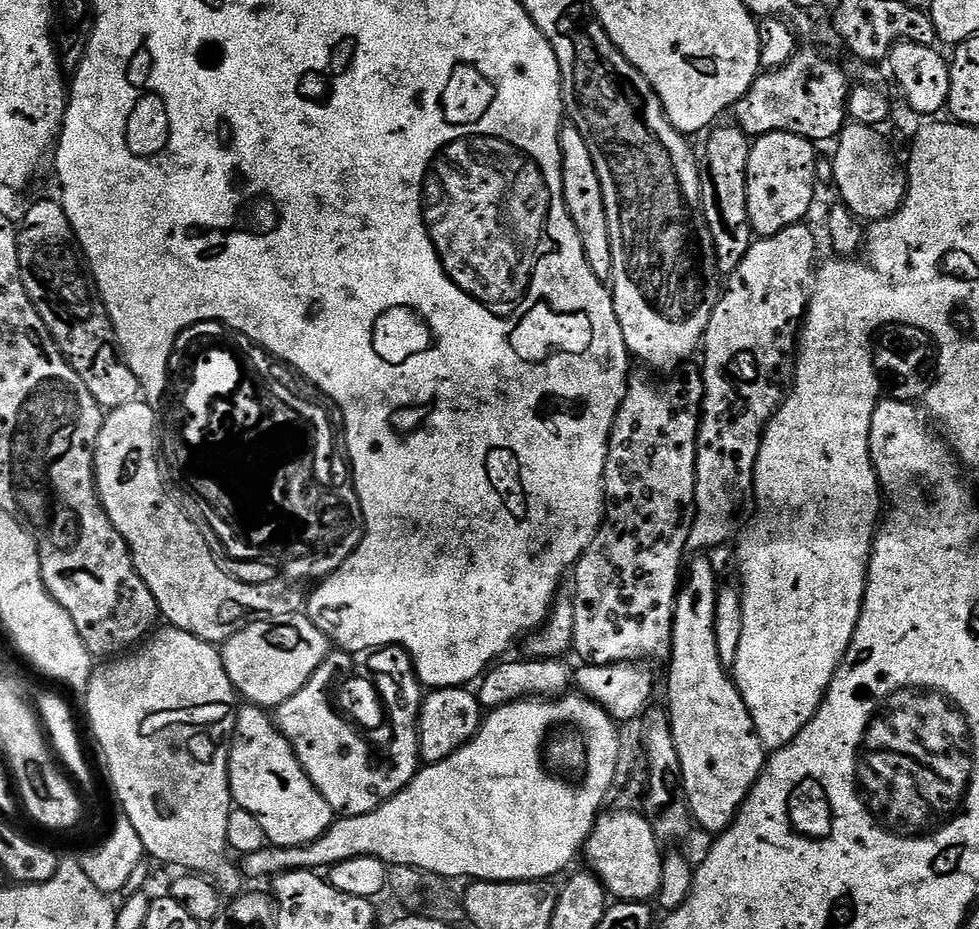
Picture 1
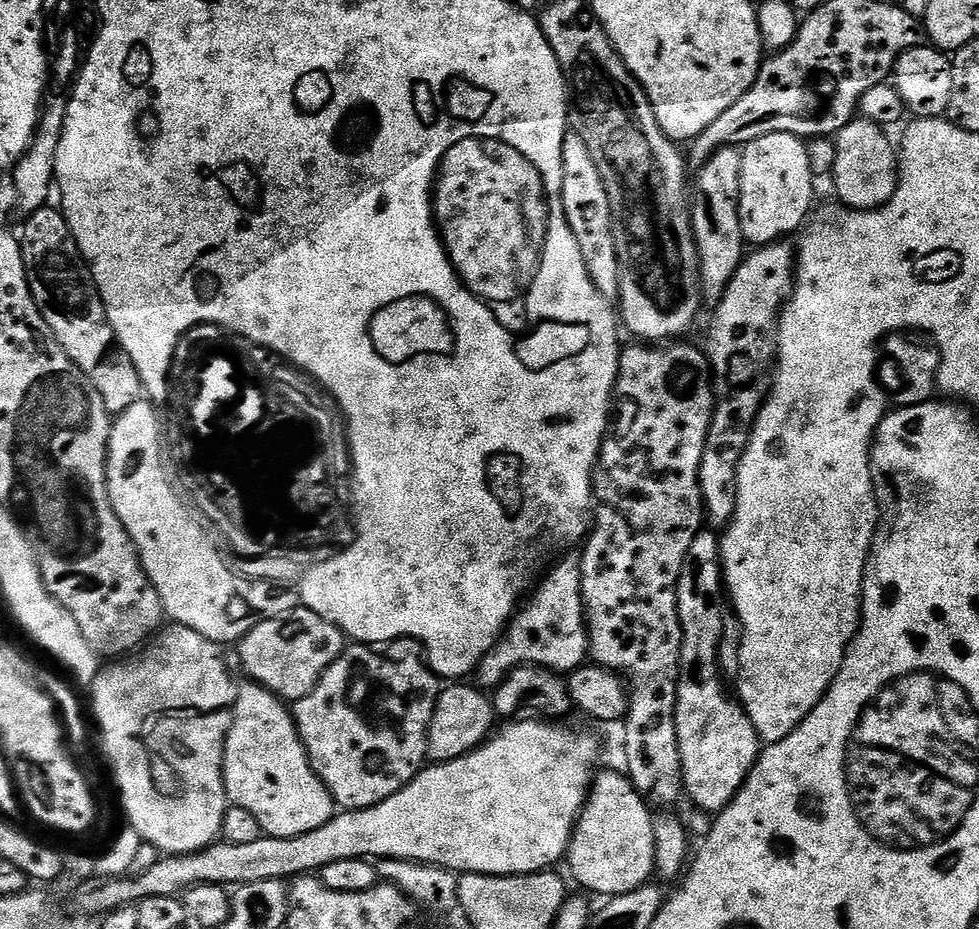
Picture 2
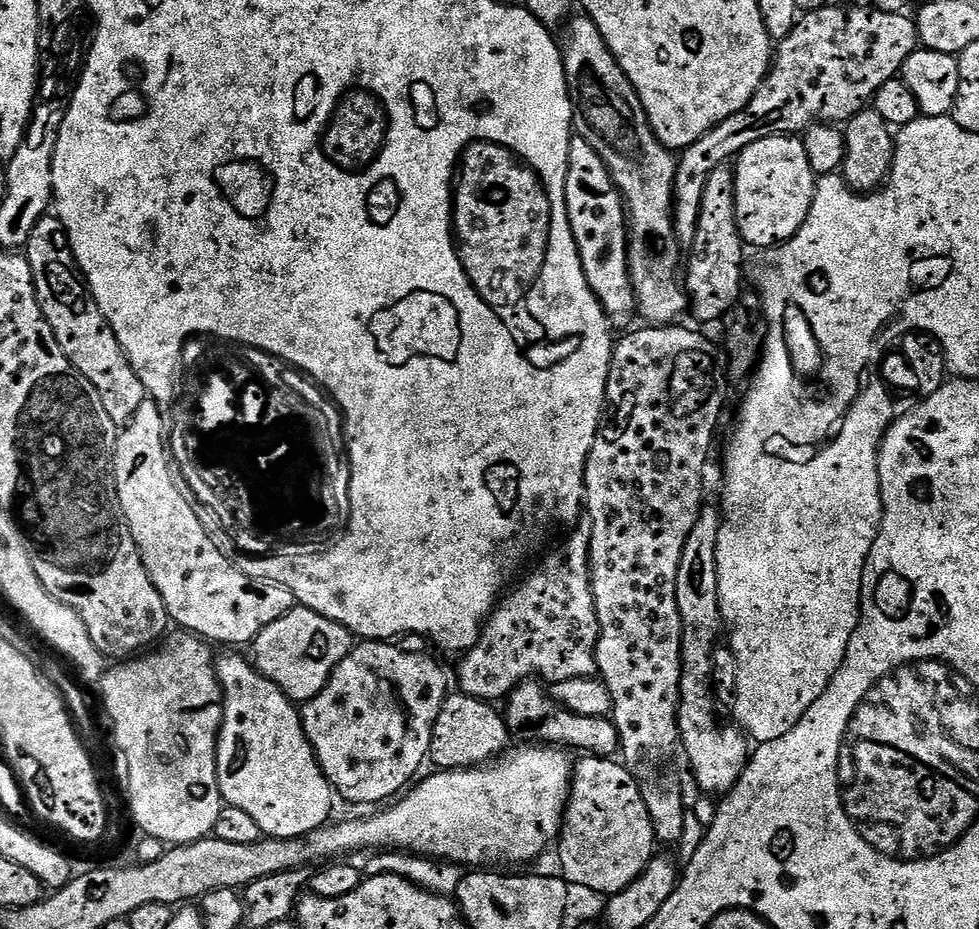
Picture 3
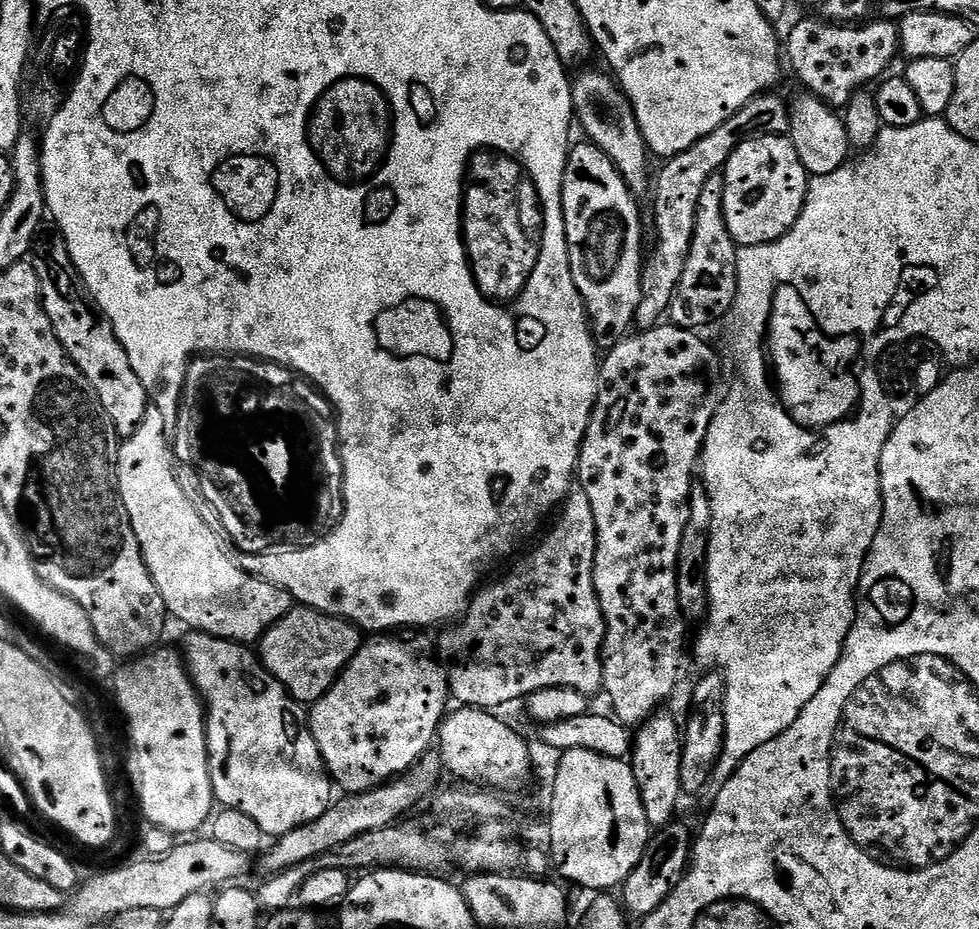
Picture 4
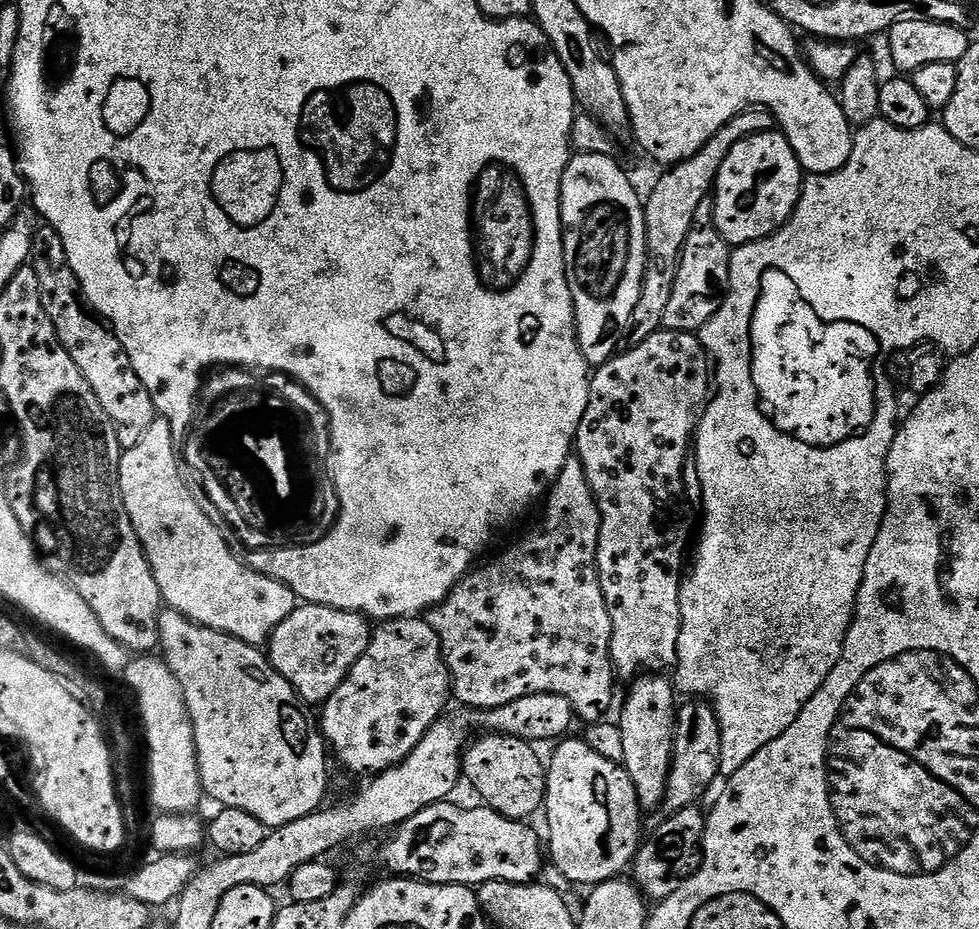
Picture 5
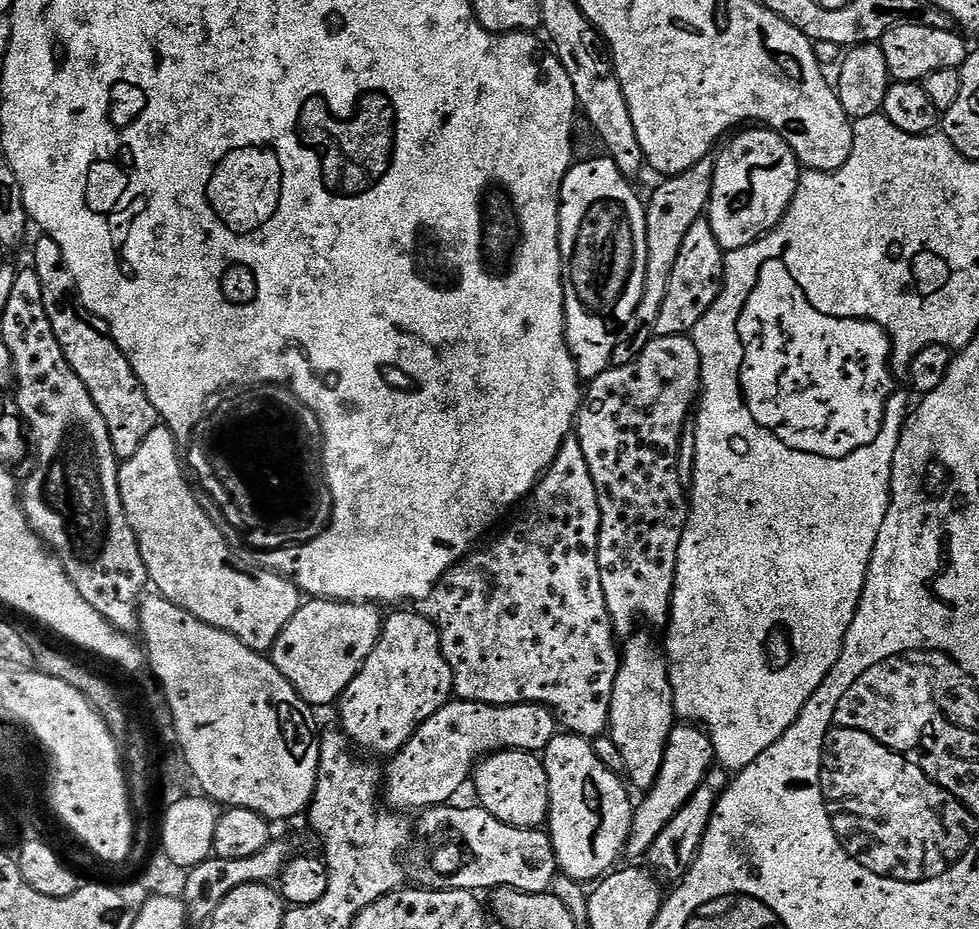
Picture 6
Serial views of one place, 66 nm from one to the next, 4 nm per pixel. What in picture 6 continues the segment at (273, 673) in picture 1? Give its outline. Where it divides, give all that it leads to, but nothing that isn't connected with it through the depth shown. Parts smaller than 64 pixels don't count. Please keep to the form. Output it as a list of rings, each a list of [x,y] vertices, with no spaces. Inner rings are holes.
[[[309,599],[301,603],[294,618],[290,618],[276,639],[270,653],[272,665],[308,704],[335,705],[380,640],[380,612],[381,609],[371,602]]]

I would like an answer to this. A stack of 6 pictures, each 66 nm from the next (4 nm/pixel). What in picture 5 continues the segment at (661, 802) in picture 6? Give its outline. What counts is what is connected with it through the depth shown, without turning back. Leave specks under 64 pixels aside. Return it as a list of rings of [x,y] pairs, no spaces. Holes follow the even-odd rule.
[[[688,702],[676,713],[676,737],[672,748],[672,769],[668,775],[668,790],[664,793],[662,805],[665,813],[671,814],[683,808],[693,807],[696,799],[721,775],[720,719],[716,710],[708,702]]]

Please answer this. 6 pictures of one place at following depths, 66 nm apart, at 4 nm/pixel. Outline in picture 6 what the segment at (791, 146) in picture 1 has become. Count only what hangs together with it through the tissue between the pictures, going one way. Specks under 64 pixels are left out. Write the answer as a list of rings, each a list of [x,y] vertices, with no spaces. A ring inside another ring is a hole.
[[[752,126],[737,131],[728,142],[715,157],[714,182],[706,209],[710,230],[725,253],[750,246],[778,226],[798,190],[802,171],[794,150],[771,128]]]

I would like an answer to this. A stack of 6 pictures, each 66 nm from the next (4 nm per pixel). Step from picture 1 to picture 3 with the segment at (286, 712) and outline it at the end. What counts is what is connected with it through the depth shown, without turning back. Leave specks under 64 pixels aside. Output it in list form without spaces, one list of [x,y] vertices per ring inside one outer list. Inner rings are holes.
[[[364,640],[338,662],[319,694],[303,705],[304,733],[316,752],[320,769],[332,783],[333,793],[339,799],[341,796],[352,804],[383,805],[399,797],[417,779],[416,771],[423,766],[424,760],[426,764],[429,759],[432,727],[444,699],[450,694],[447,674],[440,669],[439,662],[429,656],[407,653],[392,642]]]

